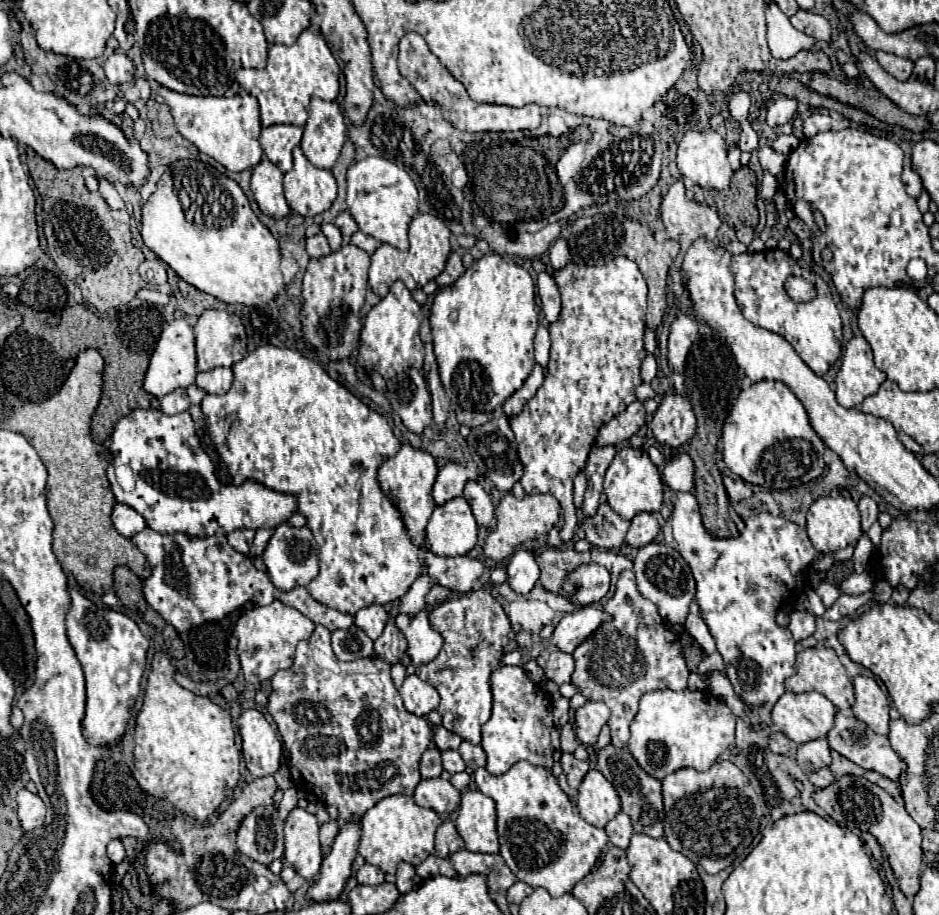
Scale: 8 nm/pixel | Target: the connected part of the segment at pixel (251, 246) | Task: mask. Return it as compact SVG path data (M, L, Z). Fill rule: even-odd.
M176 161L164 171L156 183L156 191L142 207L140 233L144 245L168 263L186 283L224 303L260 307L276 299L286 289L280 273L278 241L250 209L248 197L242 193L238 183L202 161Z

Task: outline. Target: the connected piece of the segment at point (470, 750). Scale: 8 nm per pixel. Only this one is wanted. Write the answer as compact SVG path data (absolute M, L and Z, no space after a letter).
M464 741L464 743L460 745L458 753L460 753L462 759L466 761L466 765L472 767L472 769L478 769L478 767L484 767L484 765L486 765L486 753L484 753L484 749L482 749L480 745L472 745L472 743Z

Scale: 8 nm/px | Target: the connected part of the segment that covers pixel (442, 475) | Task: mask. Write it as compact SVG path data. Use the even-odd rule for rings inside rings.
M448 463L438 471L438 479L434 483L434 503L442 505L448 499L460 497L464 491L464 485L468 481L480 481L482 475L476 473L474 469L468 469L466 465L460 463Z

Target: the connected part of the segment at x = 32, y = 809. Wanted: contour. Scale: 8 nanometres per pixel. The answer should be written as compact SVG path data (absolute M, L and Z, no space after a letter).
M22 789L16 797L18 801L18 819L24 827L26 833L38 829L44 825L44 817L46 817L46 807L42 803L42 799L26 789Z

